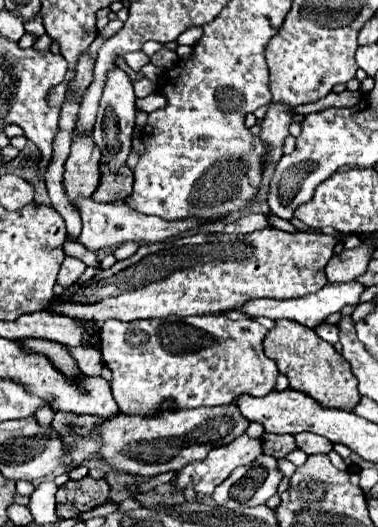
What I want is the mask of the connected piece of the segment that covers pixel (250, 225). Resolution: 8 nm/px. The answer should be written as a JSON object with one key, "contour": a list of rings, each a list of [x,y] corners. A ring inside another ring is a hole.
{"contour":[[[250,214],[250,216],[244,216],[232,224],[226,224],[224,232],[228,234],[250,234],[250,232],[256,232],[256,230],[262,230],[270,226],[268,224],[268,218],[264,214]]]}

